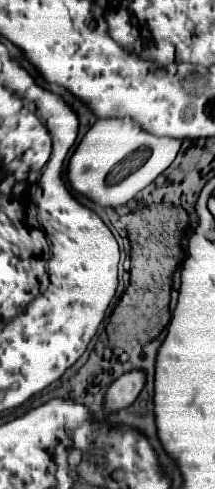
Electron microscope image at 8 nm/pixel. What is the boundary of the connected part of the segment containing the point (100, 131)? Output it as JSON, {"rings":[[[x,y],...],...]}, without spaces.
{"rings":[[[96,121],[74,149],[68,161],[66,179],[76,193],[88,197],[96,205],[120,207],[164,173],[176,159],[178,149],[180,141],[148,135],[132,121]]]}

